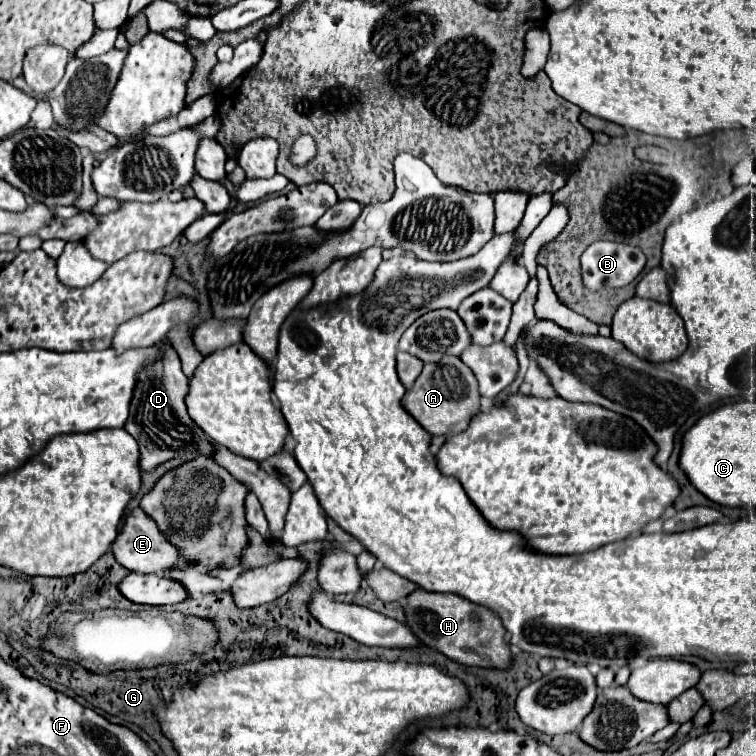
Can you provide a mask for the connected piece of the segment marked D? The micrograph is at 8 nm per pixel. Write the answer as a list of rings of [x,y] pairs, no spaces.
[[[165,350],[165,360],[161,364],[155,364],[149,368],[149,372],[141,374],[141,384],[137,384],[137,394],[133,396],[133,406],[129,412],[129,420],[125,424],[125,430],[131,432],[131,436],[139,442],[141,448],[141,468],[143,470],[155,470],[159,464],[169,462],[173,458],[197,458],[207,456],[213,458],[213,442],[197,428],[197,424],[191,420],[185,396],[189,392],[189,380],[183,374],[181,368],[175,368],[175,362],[171,362],[171,350]]]

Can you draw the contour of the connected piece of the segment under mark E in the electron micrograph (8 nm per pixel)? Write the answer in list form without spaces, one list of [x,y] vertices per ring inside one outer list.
[[[135,508],[127,520],[125,526],[121,530],[121,534],[117,536],[117,540],[113,542],[113,554],[117,556],[119,564],[133,570],[133,572],[141,572],[141,574],[159,574],[159,576],[167,576],[171,570],[185,570],[189,566],[199,566],[193,560],[187,560],[185,556],[179,554],[179,548],[175,544],[171,544],[171,540],[165,536],[165,532],[159,530],[157,522],[145,514],[143,510]]]

